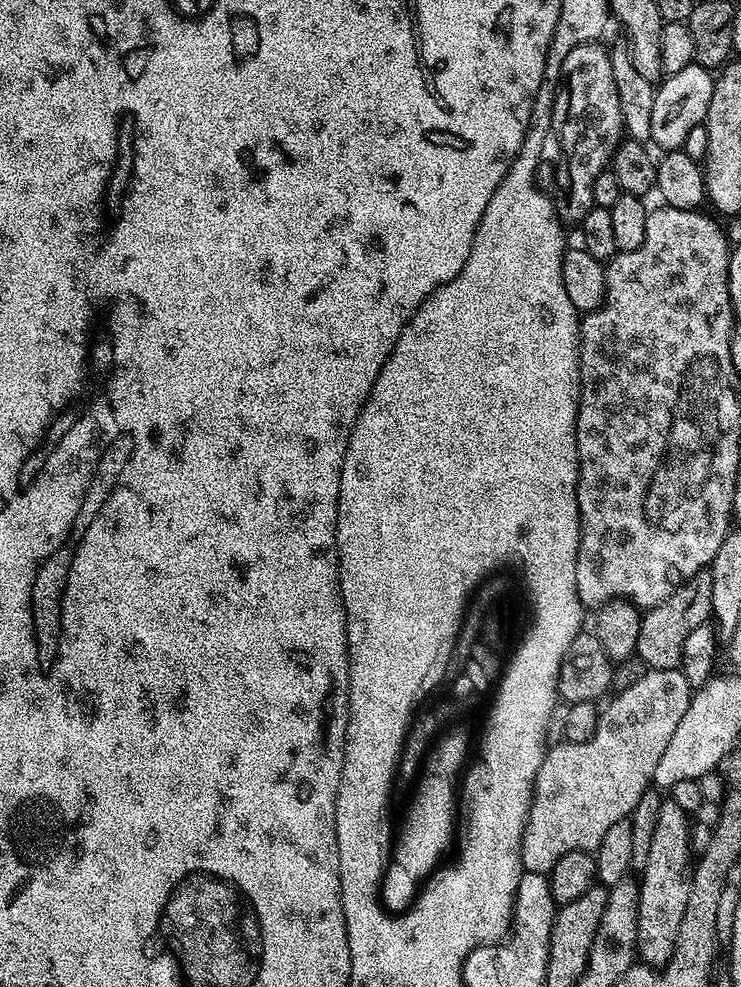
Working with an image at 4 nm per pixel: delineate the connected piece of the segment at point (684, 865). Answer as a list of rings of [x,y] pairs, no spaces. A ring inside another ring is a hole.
[[[671,798],[665,799],[658,810],[658,823],[654,830],[654,839],[650,845],[650,855],[646,857],[646,866],[639,873],[638,883],[638,930],[636,931],[636,951],[643,963],[662,968],[672,956],[678,938],[678,926],[682,926],[682,914],[686,910],[686,901],[690,895],[690,882],[694,867],[694,849],[692,847],[693,825],[688,824],[689,813],[678,806]]]

